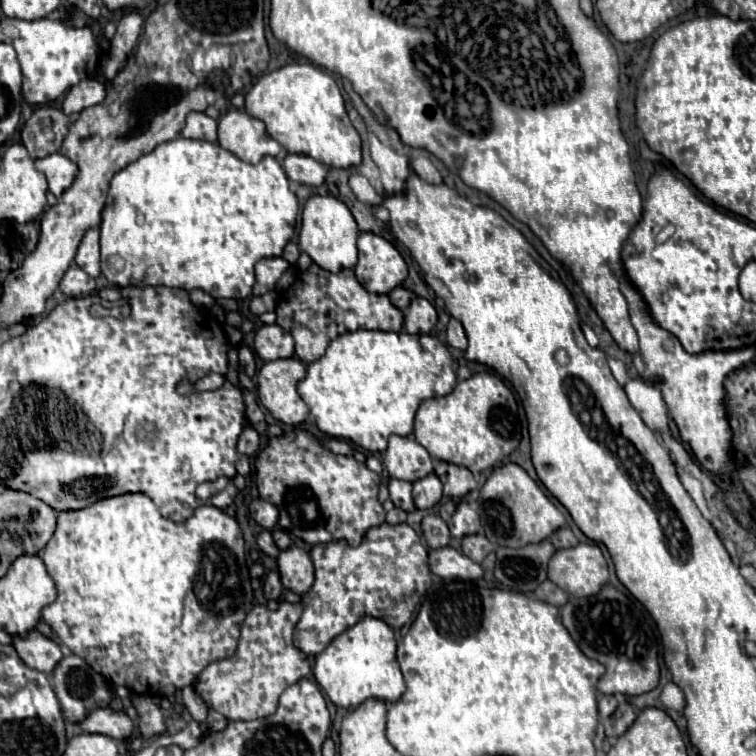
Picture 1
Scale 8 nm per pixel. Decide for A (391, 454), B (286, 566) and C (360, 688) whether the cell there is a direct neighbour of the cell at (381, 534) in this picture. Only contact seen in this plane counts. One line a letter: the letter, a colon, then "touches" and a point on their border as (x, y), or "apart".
A: apart
B: touches (314, 572)
C: touches (381, 620)

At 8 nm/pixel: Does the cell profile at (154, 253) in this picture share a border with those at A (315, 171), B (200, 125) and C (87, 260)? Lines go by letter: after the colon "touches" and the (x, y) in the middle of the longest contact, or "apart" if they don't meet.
A: touches (285, 172)
B: touches (201, 140)
C: touches (99, 252)

